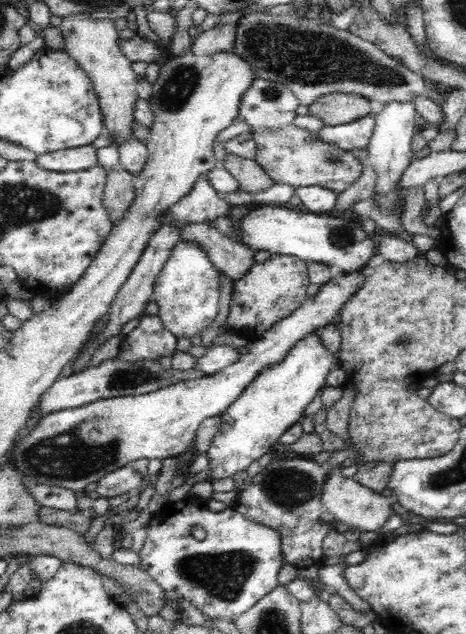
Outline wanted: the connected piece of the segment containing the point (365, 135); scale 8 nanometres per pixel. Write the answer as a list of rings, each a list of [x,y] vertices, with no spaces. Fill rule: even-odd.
[[[373,108],[365,117],[351,123],[323,126],[318,131],[319,138],[329,140],[330,143],[337,143],[339,147],[345,148],[347,151],[363,149],[373,135],[375,114],[376,110]]]

